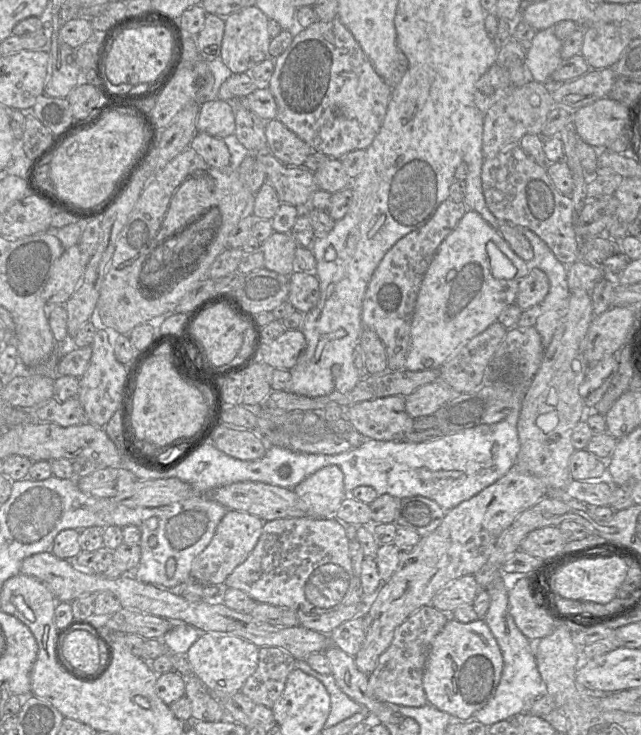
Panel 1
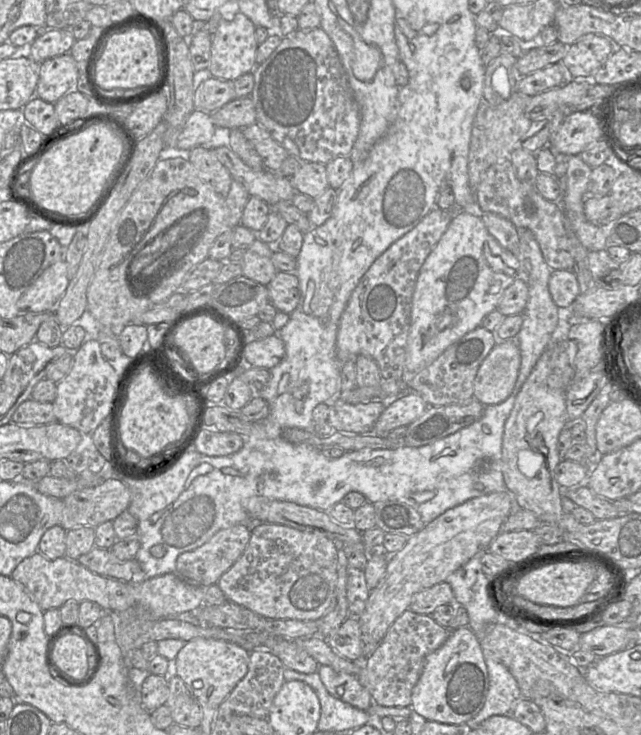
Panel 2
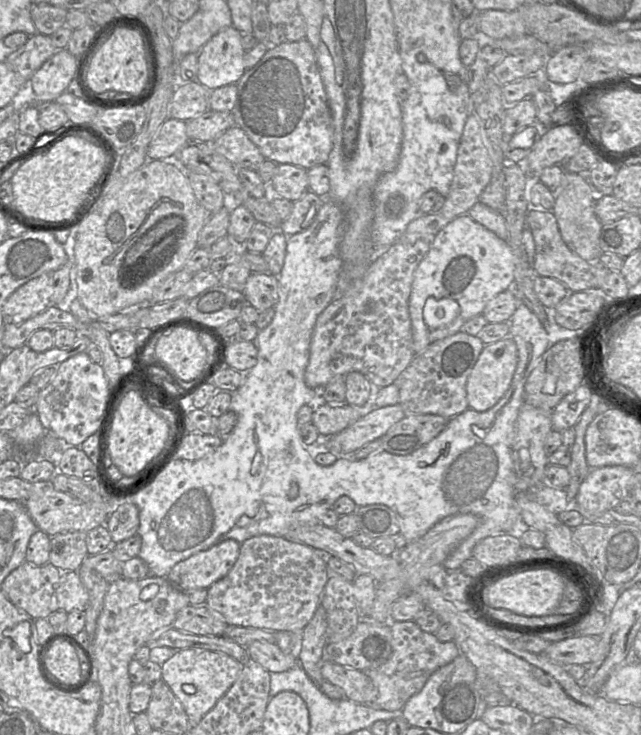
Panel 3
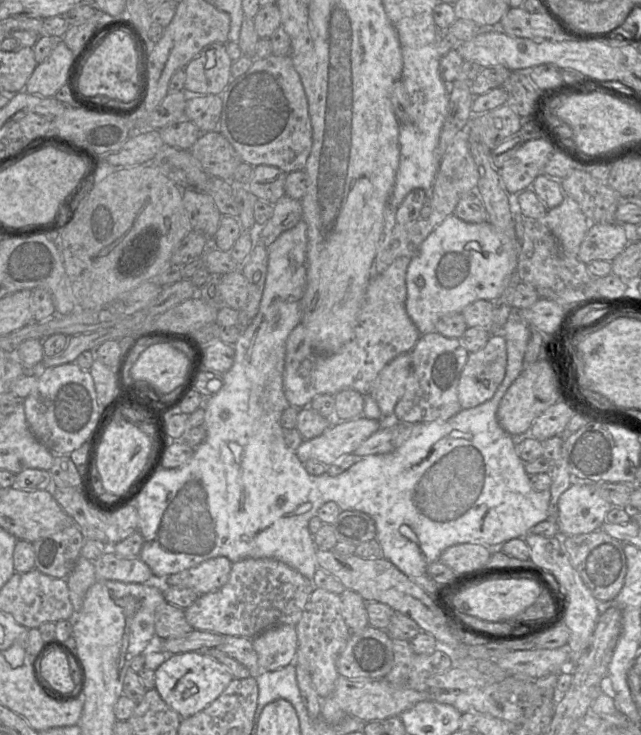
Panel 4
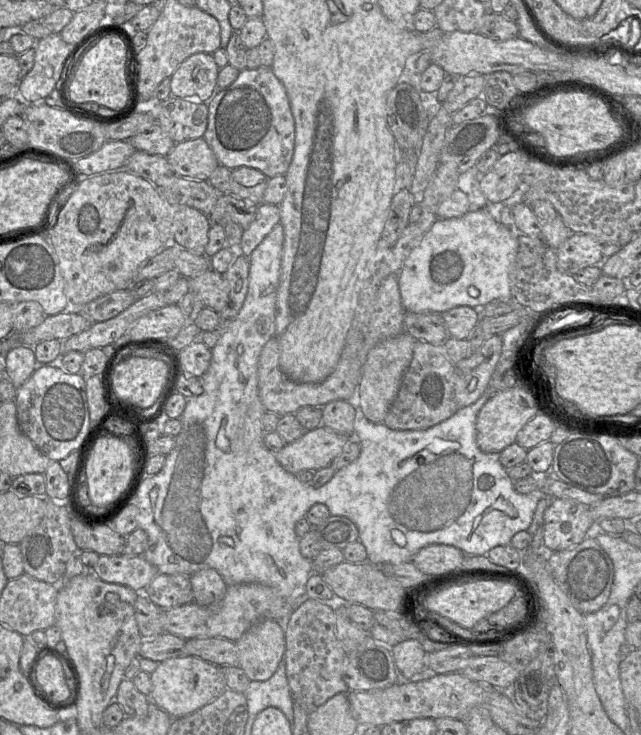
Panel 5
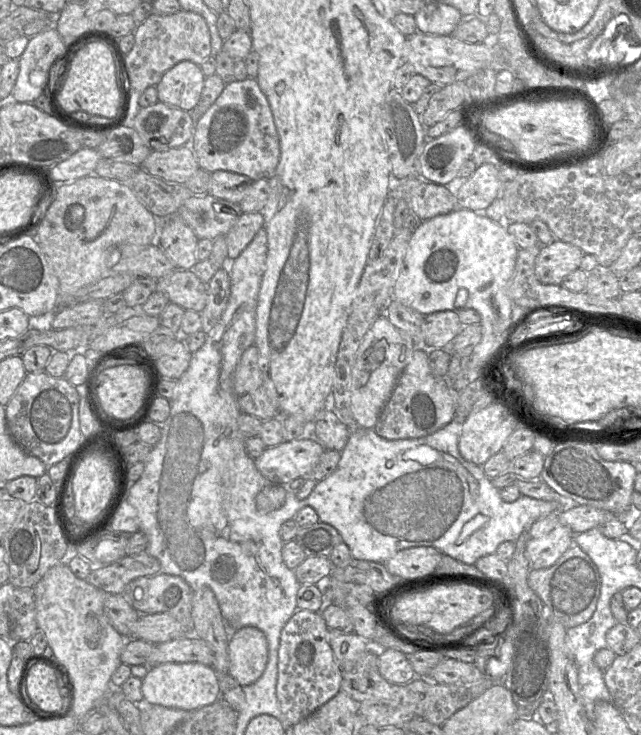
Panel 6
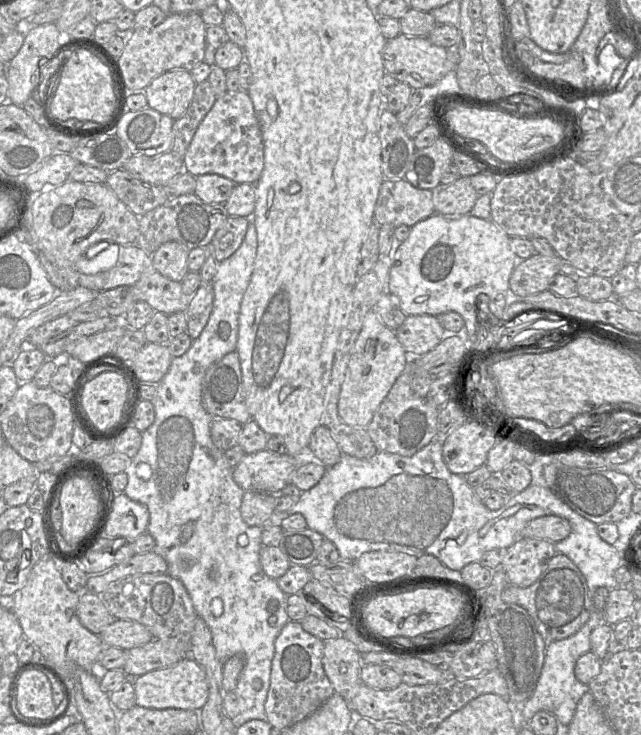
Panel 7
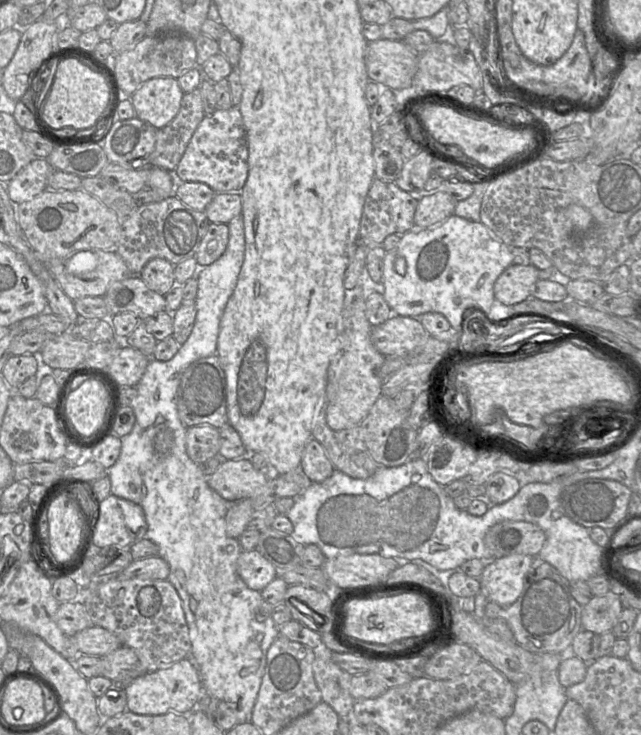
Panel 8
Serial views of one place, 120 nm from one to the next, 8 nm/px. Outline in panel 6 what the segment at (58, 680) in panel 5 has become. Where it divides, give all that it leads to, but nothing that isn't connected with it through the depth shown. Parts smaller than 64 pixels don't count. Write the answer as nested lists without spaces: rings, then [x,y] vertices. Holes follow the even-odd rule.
[[[44,663],[32,665],[21,683],[22,699],[40,715],[53,714],[62,705],[62,697],[55,672]]]

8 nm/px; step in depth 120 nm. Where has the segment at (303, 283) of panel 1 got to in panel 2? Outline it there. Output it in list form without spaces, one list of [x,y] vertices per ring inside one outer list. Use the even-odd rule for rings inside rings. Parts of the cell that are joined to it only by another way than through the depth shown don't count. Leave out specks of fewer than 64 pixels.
[[[277,272],[267,284],[269,302],[280,312],[290,314],[298,306],[301,292],[294,272]]]

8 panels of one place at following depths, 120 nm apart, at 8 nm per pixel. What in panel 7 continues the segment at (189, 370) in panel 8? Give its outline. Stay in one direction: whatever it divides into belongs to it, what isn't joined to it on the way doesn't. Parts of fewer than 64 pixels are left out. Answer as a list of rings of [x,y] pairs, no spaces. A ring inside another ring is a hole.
[[[237,351],[226,354],[222,359],[208,368],[202,383],[202,403],[205,410],[213,418],[234,419],[242,425],[253,420],[246,405],[242,372]]]

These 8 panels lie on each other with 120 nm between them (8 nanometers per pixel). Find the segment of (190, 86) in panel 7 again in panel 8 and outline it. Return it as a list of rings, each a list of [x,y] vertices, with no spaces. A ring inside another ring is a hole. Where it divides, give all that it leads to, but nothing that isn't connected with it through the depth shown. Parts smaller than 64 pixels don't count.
[[[157,77],[143,83],[130,100],[136,117],[161,129],[178,114],[184,94],[177,79]]]

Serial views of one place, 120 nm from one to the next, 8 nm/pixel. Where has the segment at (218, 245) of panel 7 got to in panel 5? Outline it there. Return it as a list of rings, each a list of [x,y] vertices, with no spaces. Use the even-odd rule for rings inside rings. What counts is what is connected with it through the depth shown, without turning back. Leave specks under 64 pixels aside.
[[[265,203],[258,205],[255,219],[243,232],[239,243],[240,254],[250,256],[277,224],[280,224],[278,205]]]

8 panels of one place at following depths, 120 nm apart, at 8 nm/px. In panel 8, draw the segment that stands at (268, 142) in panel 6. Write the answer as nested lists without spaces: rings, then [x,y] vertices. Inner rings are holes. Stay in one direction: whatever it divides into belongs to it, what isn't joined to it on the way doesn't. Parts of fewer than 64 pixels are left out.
[[[239,106],[216,110],[194,132],[175,173],[182,182],[201,182],[216,193],[241,191],[248,178],[248,145]]]

